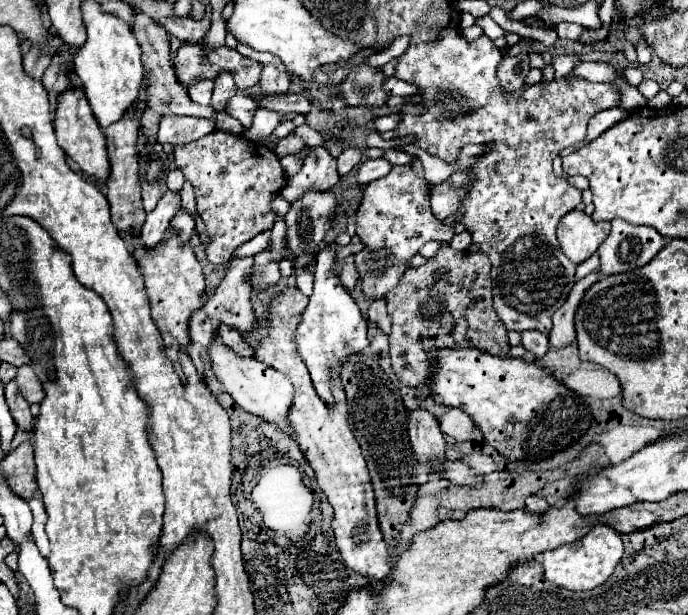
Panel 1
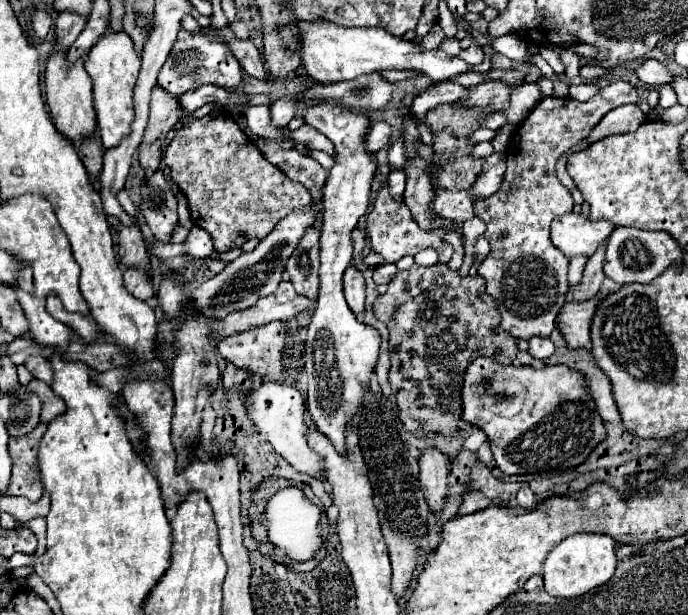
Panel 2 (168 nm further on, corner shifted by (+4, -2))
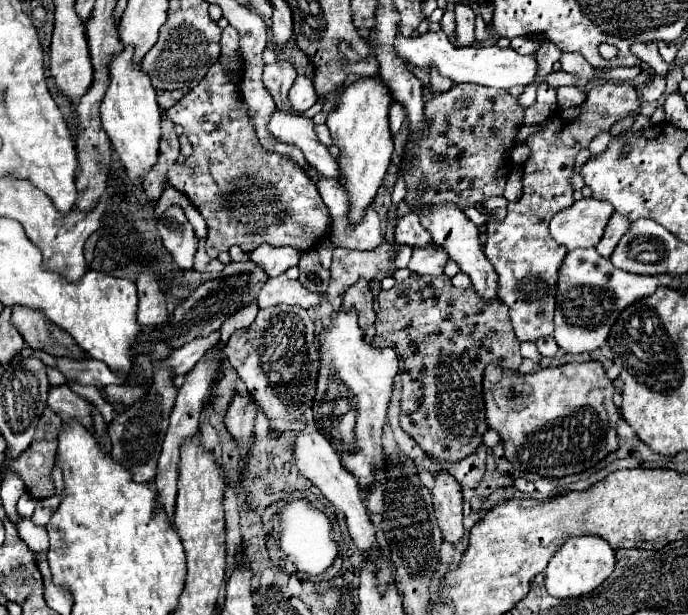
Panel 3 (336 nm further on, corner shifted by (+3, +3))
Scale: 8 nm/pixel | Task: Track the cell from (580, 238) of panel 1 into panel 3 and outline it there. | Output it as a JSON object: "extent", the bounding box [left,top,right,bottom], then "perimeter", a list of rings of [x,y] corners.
{"extent":[551,197,613,251],"perimeter":[[[583,197],[551,219],[551,237],[569,251],[577,247],[595,247],[605,231],[613,205],[595,197]]]}

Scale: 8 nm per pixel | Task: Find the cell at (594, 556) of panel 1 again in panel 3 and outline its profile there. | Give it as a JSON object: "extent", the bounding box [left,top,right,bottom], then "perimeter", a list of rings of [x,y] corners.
{"extent":[545,537,615,599],"perimeter":[[[569,537],[563,547],[553,555],[545,569],[545,589],[551,597],[567,599],[567,597],[581,597],[597,589],[615,567],[615,551],[609,543],[601,537]]]}

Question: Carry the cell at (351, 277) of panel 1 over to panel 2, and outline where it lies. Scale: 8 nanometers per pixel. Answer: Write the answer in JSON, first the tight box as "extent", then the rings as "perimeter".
{"extent":[344,266,366,314],"perimeter":[[[350,266],[344,272],[344,294],[346,294],[348,306],[354,314],[364,310],[364,288],[366,288],[366,284],[364,284],[362,272],[358,268]]]}

